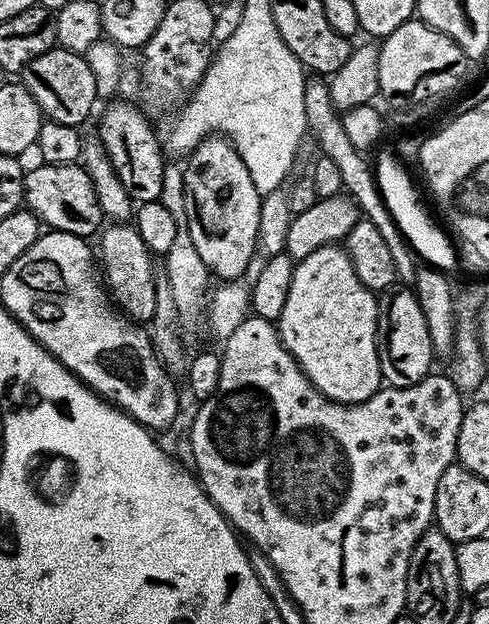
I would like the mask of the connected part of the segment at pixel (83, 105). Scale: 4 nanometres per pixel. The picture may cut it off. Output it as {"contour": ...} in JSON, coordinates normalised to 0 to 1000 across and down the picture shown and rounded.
{"contour":[[[123,75],[98,79],[65,96],[43,115],[43,133],[80,165],[86,183],[98,192],[139,200],[168,202],[200,160],[194,120],[174,91]]]}

